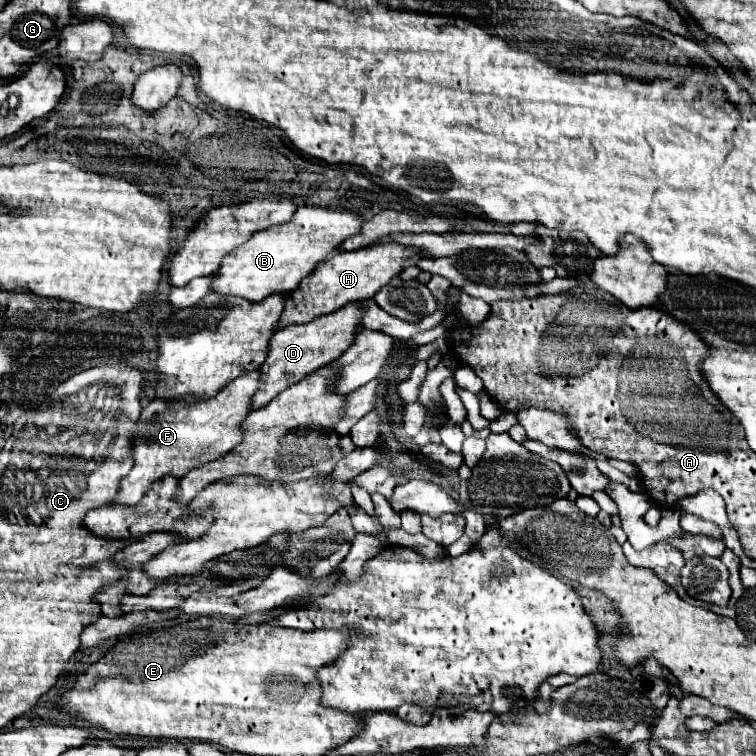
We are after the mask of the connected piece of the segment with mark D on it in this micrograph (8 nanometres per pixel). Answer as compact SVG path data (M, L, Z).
M344 305L338 313L328 313L326 317L318 317L318 321L310 321L310 325L290 325L286 329L278 329L270 339L268 359L262 363L262 385L254 395L254 409L270 403L278 393L282 393L292 383L302 381L316 369L338 359L354 341L356 333L362 325L362 305Z

